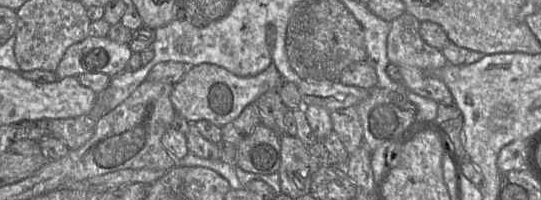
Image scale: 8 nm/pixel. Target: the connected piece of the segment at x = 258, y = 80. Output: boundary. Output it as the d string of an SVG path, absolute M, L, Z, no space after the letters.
M199 64L189 67L184 76L175 84L170 100L176 114L189 123L207 120L220 127L236 119L243 109L265 92L279 85L282 79L275 65L270 65L254 76L240 77L214 64Z

